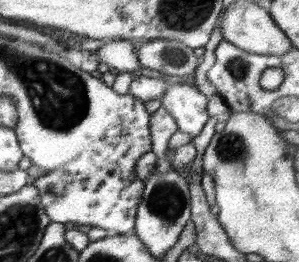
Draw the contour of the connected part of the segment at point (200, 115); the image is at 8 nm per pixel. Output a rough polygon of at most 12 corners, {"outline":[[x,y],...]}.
{"outline":[[171,84],[161,106],[192,138],[210,118],[195,86]]}

